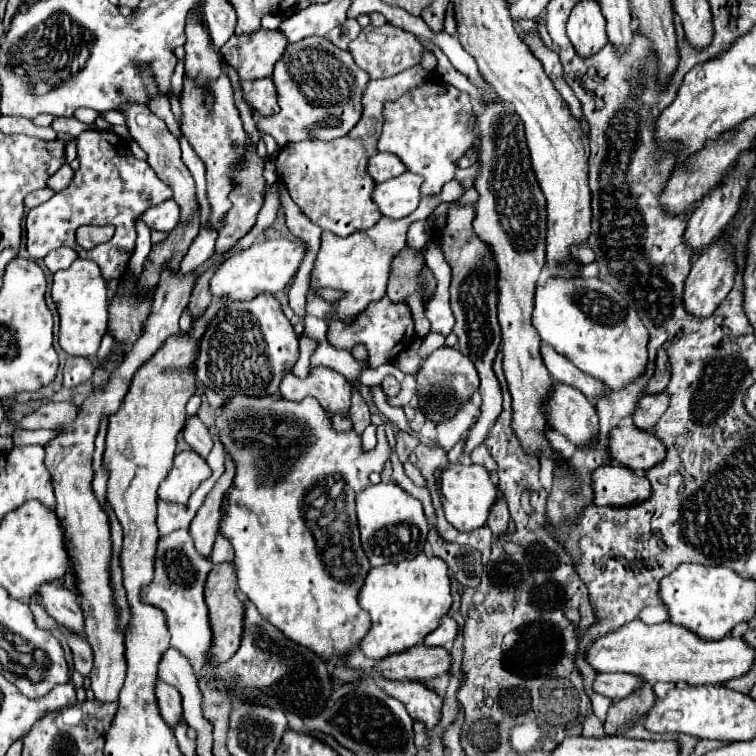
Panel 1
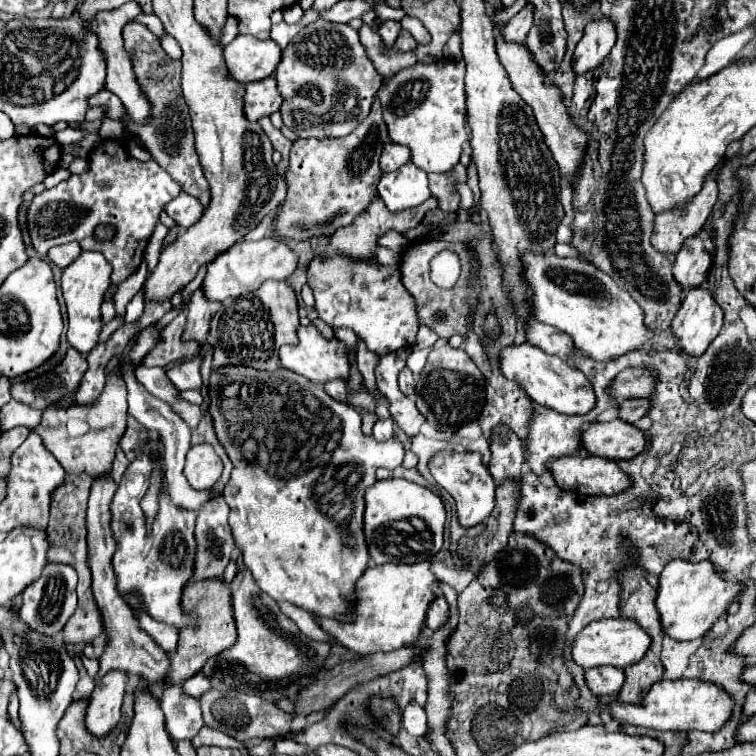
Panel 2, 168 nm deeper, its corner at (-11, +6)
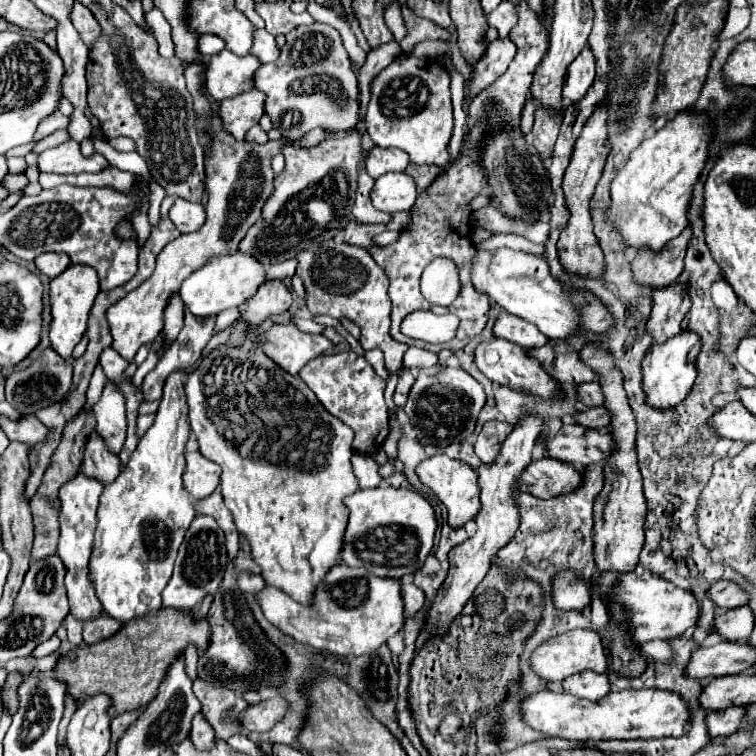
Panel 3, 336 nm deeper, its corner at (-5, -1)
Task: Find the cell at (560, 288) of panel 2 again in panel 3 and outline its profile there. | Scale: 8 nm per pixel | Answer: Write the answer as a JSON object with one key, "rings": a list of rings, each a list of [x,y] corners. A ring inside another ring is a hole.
{"rings":[[[477,248],[471,262],[471,282],[477,292],[487,294],[491,302],[499,304],[509,314],[535,324],[547,338],[565,338],[573,334],[577,326],[593,332],[607,332],[607,328],[613,324],[611,314],[593,294],[563,292],[561,282],[549,274],[547,262],[535,254],[517,252],[511,248]]]}

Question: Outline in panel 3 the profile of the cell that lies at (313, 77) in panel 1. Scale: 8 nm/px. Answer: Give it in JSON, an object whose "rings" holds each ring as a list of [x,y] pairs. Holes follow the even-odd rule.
{"rings":[[[327,24],[291,30],[281,56],[273,64],[257,68],[253,86],[265,92],[265,114],[271,118],[273,128],[289,140],[297,140],[317,126],[329,132],[341,132],[357,124],[357,74],[339,32]]]}

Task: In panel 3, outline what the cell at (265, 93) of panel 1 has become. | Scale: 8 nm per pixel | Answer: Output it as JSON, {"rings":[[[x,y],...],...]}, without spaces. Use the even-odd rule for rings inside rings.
{"rings":[[[249,90],[235,98],[227,98],[219,104],[219,118],[223,130],[229,132],[235,140],[243,140],[247,130],[259,122],[263,116],[265,98],[257,90]]]}

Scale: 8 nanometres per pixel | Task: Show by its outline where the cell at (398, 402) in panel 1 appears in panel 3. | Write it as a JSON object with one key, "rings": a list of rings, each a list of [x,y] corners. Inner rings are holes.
{"rings":[[[325,240],[317,248],[309,248],[297,254],[297,274],[305,284],[305,300],[307,308],[313,314],[327,314],[333,318],[349,316],[361,328],[361,346],[363,348],[379,348],[385,354],[385,368],[395,372],[403,368],[403,354],[407,352],[407,344],[399,344],[389,336],[391,326],[391,300],[387,296],[389,278],[375,264],[365,248],[351,246],[347,242]]]}

